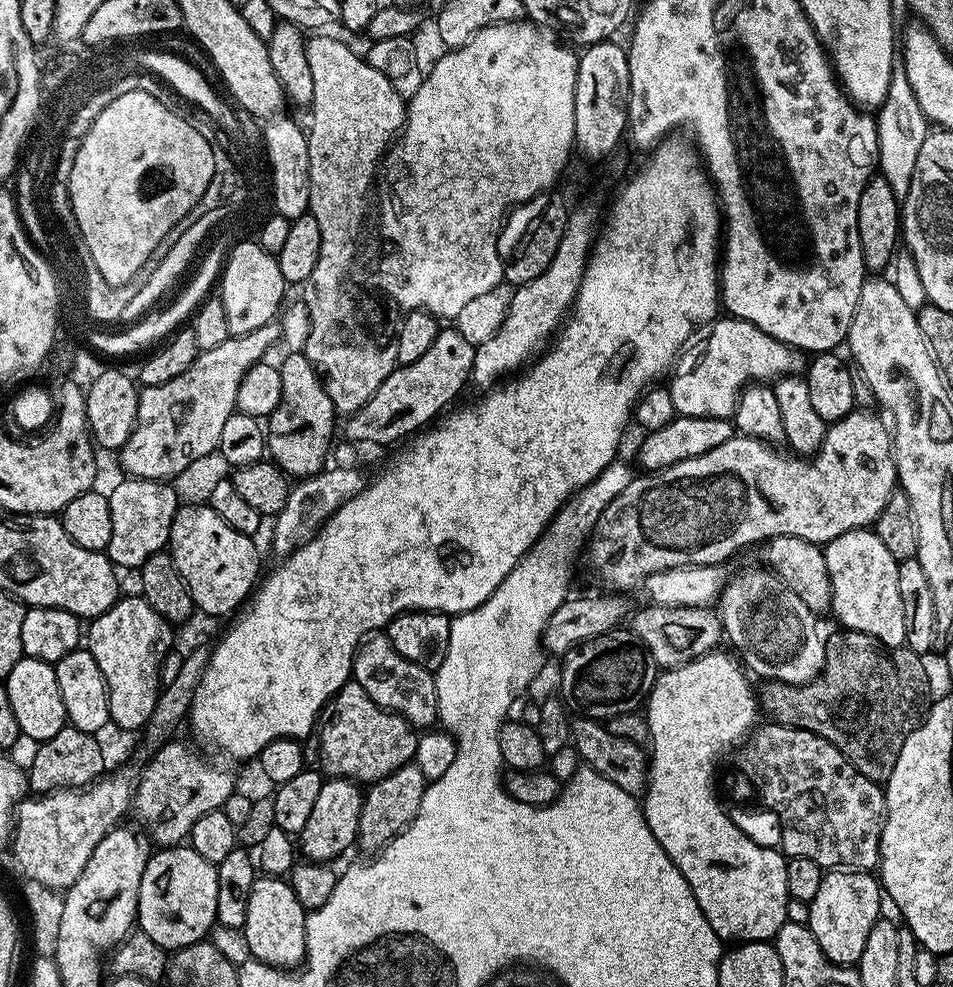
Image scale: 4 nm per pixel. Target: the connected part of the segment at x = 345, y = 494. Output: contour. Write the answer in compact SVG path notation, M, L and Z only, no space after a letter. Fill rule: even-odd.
M325 467L314 476L307 476L293 483L286 498L286 506L271 521L272 552L276 558L289 556L301 548L310 538L314 538L320 527L332 517L350 498L354 498L364 489L366 476L356 468Z

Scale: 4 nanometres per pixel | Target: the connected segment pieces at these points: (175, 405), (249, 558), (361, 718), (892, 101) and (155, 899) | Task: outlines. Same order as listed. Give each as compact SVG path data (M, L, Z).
M273 322L250 330L250 334L232 336L213 349L201 351L178 378L144 388L138 398L134 430L118 449L120 464L128 471L125 473L138 480L168 482L182 474L190 462L211 457L219 449L226 418L236 411L238 386L246 370L267 357L268 347L280 336L278 325Z
M208 504L177 507L168 548L178 566L178 574L182 574L190 590L193 605L205 617L231 617L253 595L261 575L260 552L255 542L253 537L228 525Z
M350 678L336 691L335 704L336 709L333 710L328 725L319 729L319 767L325 777L375 782L415 761L417 729L397 712L378 706L378 702L374 702L374 698L370 698L370 694L366 694L366 690L362 690L356 680Z
M892 72L892 85L882 107L875 113L878 130L878 165L879 175L890 182L894 194L902 202L910 190L910 182L914 178L914 166L918 163L918 154L922 150L922 142L926 142L930 125L926 114L922 114L922 106L918 106L918 98L914 98L914 90L910 90L910 82L900 72Z
M173 846L153 851L140 879L138 894L139 931L165 950L185 948L203 941L216 924L218 874L216 865L206 862L191 846Z

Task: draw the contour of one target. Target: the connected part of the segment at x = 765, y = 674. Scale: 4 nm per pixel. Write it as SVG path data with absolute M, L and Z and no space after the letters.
M761 566L761 568L744 568L741 572L736 572L727 577L724 585L723 592L720 593L720 599L718 601L718 615L720 617L720 626L723 635L737 648L735 651L738 653L739 659L746 665L747 671L751 673L753 677L760 676L764 680L780 680L783 684L798 685L808 684L815 678L818 673L822 670L824 665L824 642L825 637L820 636L820 628L816 625L818 620L817 613L810 610L810 606L806 606L806 602L802 602L802 598L798 598L798 594L794 594L794 590L790 590L778 577L776 573L769 570L767 567Z

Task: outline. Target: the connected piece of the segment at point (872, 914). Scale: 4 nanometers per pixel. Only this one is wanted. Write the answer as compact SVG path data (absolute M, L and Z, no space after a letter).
M825 871L822 886L818 886L818 894L814 894L812 903L808 906L810 918L807 925L814 938L818 938L822 954L826 954L830 962L845 966L859 965L862 949L866 947L866 938L882 916L880 900L882 901L882 889L879 879L872 872Z

